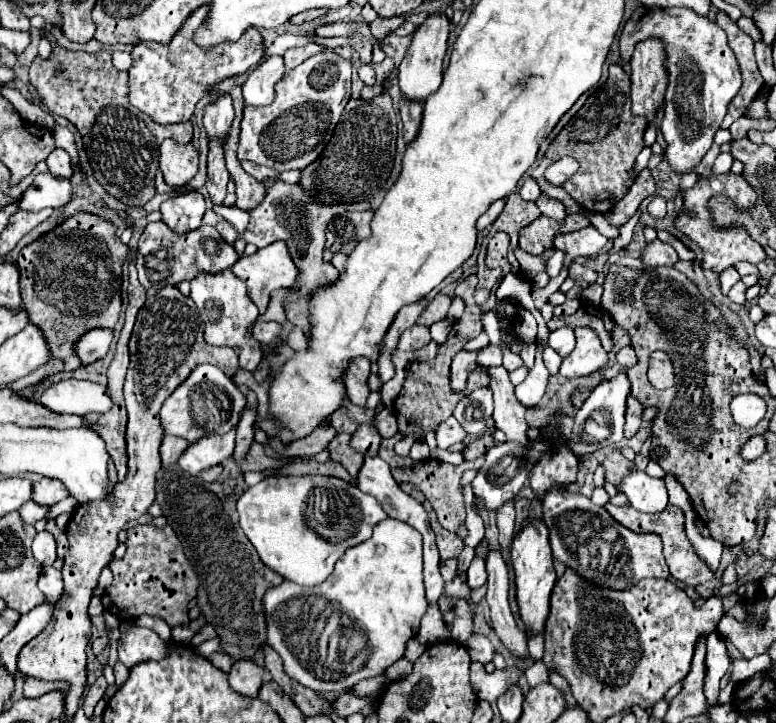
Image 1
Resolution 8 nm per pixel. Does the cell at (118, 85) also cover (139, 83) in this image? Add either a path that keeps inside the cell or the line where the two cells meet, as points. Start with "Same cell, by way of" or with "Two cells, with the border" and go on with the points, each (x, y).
Two cells, with the border (128, 72), (128, 98), (132, 106), (145, 112), (152, 120), (163, 125), (189, 121)

